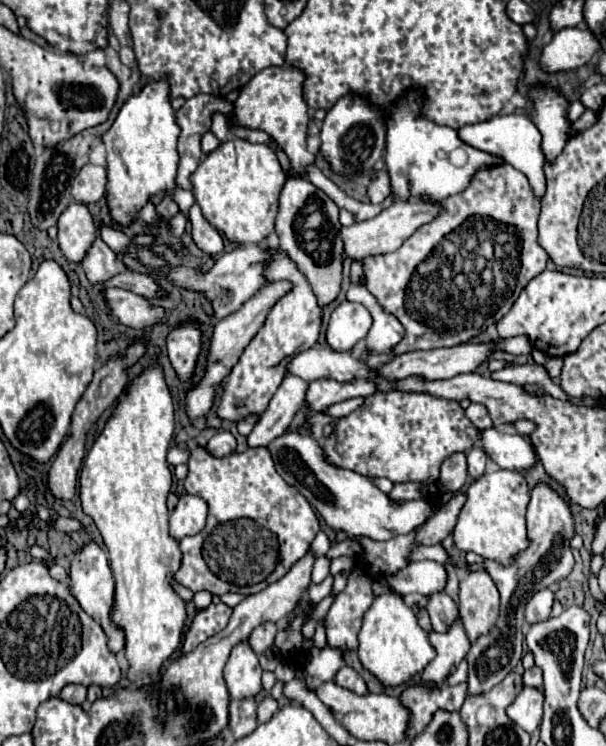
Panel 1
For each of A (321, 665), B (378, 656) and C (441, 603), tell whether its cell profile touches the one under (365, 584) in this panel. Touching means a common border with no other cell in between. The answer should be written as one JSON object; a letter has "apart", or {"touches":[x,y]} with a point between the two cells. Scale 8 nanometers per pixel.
{"A":{"touches":[335,648]},"B":{"touches":[361,623]},"C":"apart"}

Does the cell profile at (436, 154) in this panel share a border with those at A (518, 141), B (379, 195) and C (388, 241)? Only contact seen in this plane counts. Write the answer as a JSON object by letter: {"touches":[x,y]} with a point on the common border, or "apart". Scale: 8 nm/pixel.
{"A":{"touches":[477,148]},"B":{"touches":[389,178]},"C":{"touches":[419,198]}}

